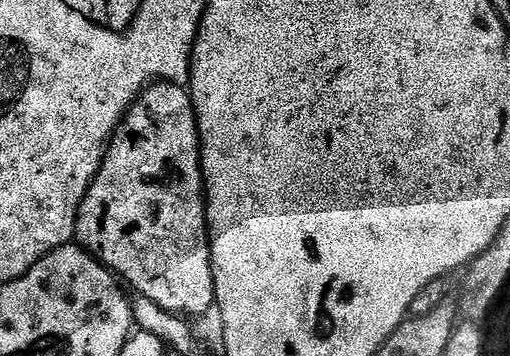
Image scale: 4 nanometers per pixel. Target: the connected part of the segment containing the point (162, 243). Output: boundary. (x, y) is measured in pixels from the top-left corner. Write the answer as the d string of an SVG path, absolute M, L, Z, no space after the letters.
M150 83L141 92L140 97L134 101L125 118L121 120L113 136L109 138L109 148L105 151L105 158L79 207L77 216L76 244L97 258L102 265L112 269L114 274L130 290L138 289L140 296L151 299L159 307L163 307L168 313L184 315L194 319L200 313L212 310L215 305L213 296L213 264L211 263L211 251L209 250L209 224L205 218L205 180L201 178L201 136L197 130L197 116L193 110L193 100L189 97L188 88L168 83Z

